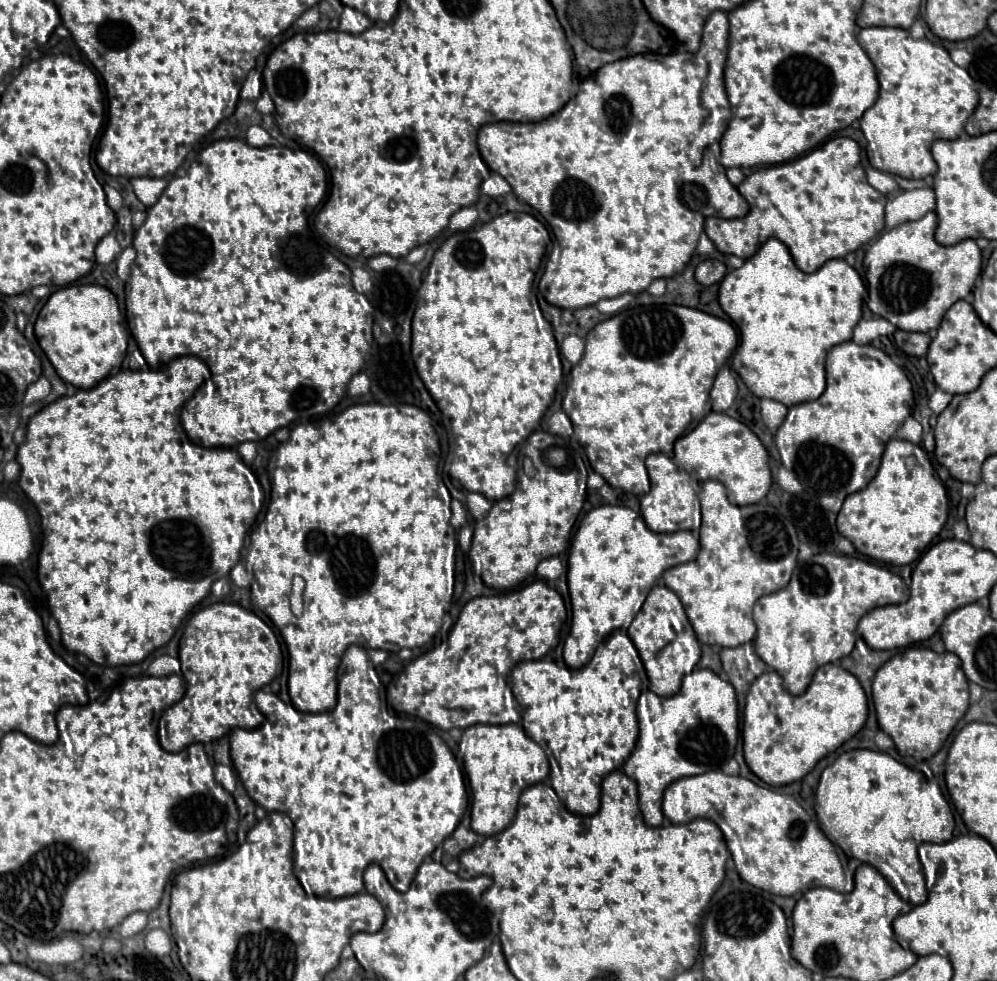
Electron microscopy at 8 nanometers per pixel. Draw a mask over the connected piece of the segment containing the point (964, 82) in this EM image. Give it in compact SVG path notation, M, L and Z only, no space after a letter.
M867 27L857 35L859 45L879 75L879 99L861 117L870 164L905 179L925 179L937 171L931 145L935 139L957 139L973 115L979 95L971 75L957 67L949 53L929 39L911 39L899 27Z

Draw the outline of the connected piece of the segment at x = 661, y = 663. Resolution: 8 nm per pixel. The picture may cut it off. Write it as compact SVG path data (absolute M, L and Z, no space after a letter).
M655 585L643 603L641 611L629 625L629 637L639 651L649 677L649 689L659 697L675 695L681 687L681 679L693 671L701 657L701 645L693 633L693 627L683 611L679 597L665 585Z

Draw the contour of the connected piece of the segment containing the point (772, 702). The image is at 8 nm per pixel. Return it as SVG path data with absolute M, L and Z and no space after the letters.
M825 665L815 671L815 677L803 695L791 695L782 687L782 678L779 673L769 671L757 677L747 693L741 735L743 740L744 758L749 769L767 785L779 787L793 781L803 779L819 759L827 753L835 751L839 745L849 741L867 721L867 697L861 683L841 665Z

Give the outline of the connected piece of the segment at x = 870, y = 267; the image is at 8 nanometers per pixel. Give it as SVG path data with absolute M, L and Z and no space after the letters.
M935 211L917 221L897 225L881 233L865 253L863 269L869 287L869 309L903 331L937 329L945 311L963 299L981 273L981 251L973 239L951 247L941 247L933 233Z

